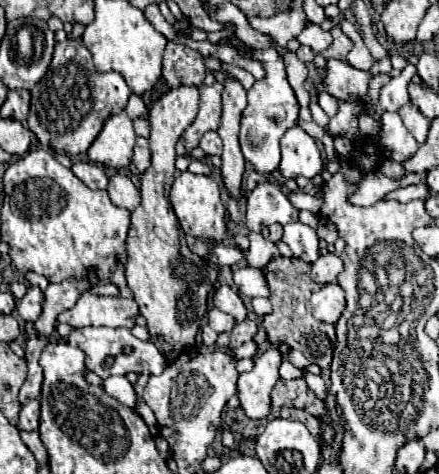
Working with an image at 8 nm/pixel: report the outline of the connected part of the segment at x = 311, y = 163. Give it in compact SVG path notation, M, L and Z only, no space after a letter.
M298 125L288 129L282 137L282 161L278 171L286 179L294 179L298 175L314 179L324 171L324 159L316 141Z

